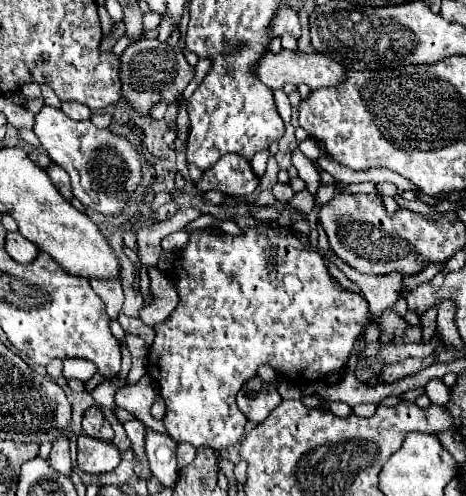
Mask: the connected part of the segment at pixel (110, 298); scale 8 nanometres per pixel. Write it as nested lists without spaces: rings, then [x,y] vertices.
[[[91,280],[91,288],[99,294],[99,298],[103,298],[107,314],[111,318],[117,318],[117,314],[121,312],[121,306],[123,306],[121,284],[115,280]]]

